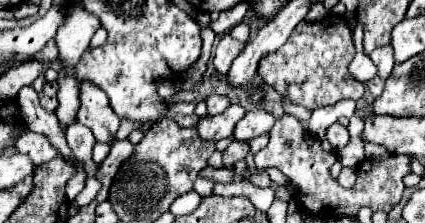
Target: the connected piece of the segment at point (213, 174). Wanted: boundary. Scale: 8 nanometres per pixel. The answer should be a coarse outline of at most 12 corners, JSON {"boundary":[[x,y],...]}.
{"boundary":[[203,168],[201,178],[229,184],[235,180],[233,168]]}

